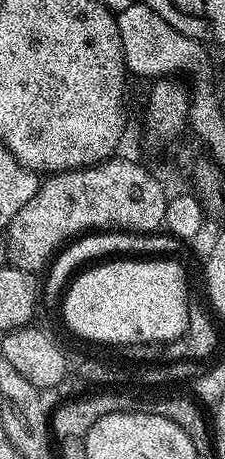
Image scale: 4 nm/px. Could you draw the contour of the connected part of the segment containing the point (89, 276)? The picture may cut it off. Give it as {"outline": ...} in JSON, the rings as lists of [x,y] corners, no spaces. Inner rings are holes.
{"outline":[[[115,257],[80,270],[61,299],[63,319],[68,329],[95,343],[117,345],[141,342],[167,344],[183,338],[190,325],[187,275],[182,265],[175,261],[171,257]]]}

